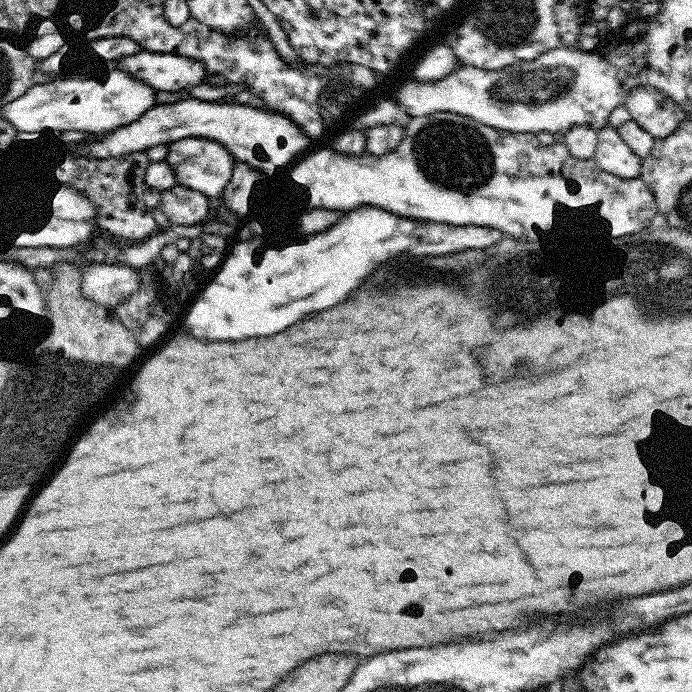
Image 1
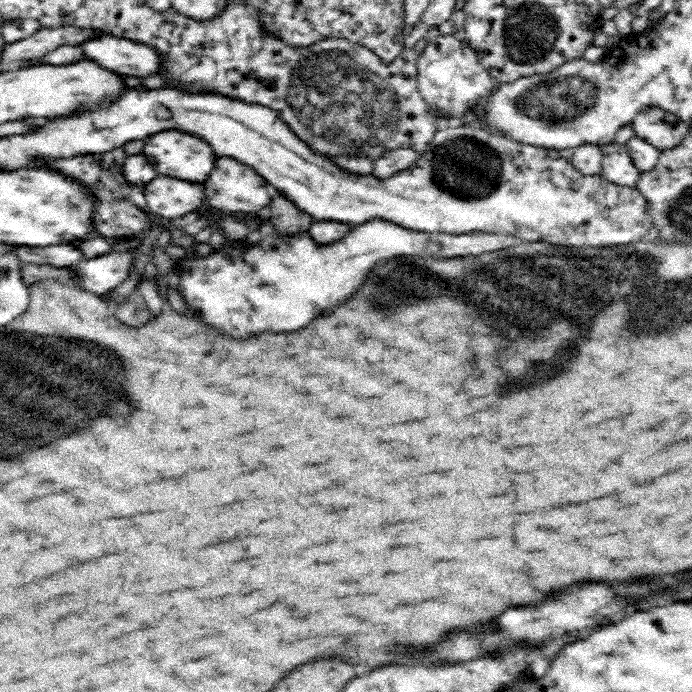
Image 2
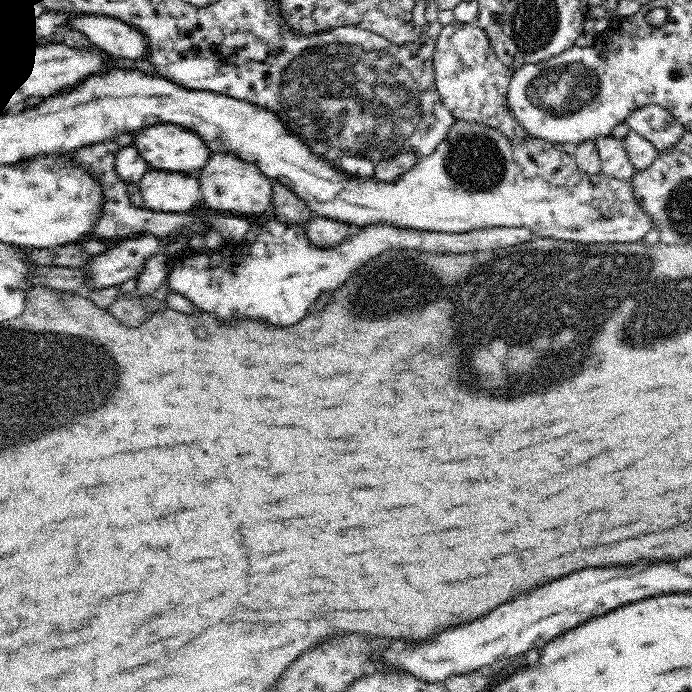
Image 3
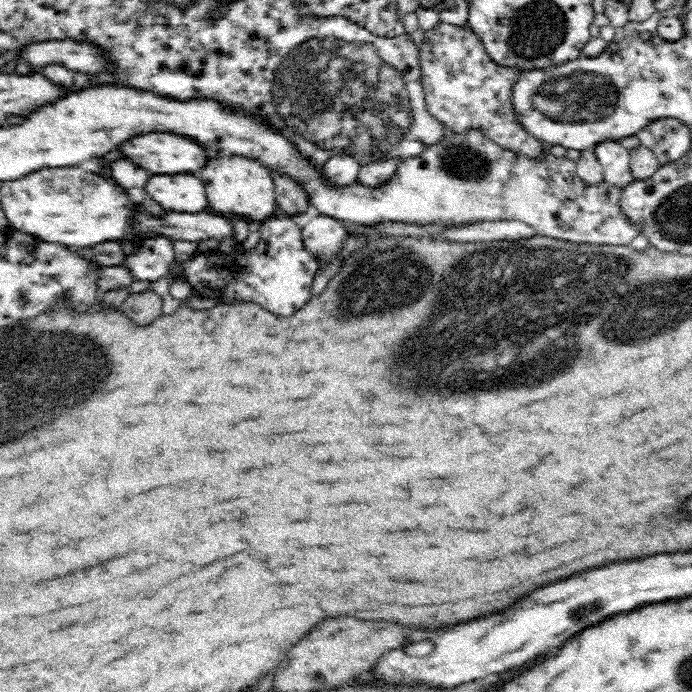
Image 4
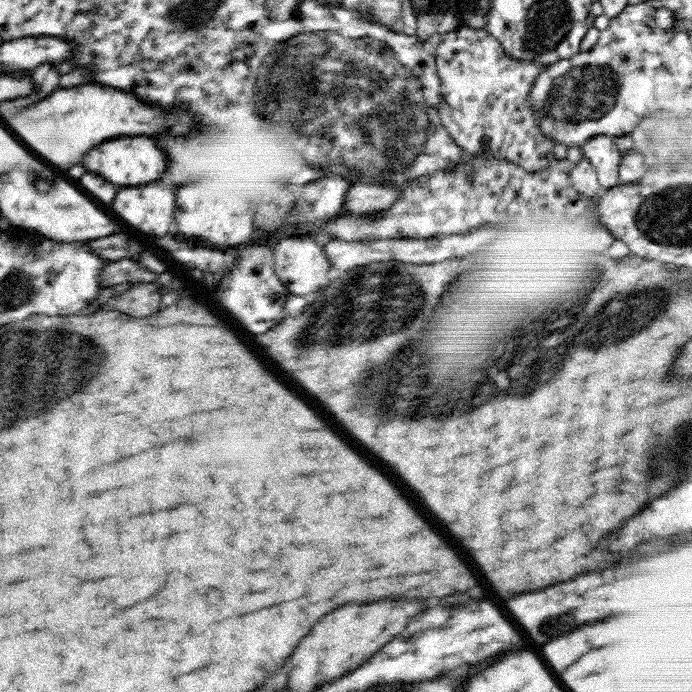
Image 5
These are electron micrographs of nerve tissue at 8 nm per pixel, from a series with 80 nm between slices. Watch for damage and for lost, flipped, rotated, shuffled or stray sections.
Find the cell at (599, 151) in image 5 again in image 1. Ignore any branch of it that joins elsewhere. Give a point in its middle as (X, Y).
(613, 153)

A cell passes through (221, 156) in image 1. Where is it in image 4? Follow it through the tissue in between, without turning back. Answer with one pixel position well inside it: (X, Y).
(160, 153)

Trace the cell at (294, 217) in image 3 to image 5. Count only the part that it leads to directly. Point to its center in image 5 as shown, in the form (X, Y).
(272, 201)

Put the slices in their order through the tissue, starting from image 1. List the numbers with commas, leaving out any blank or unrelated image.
1, 2, 3, 4, 5

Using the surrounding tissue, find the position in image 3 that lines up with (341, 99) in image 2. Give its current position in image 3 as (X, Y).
(350, 96)

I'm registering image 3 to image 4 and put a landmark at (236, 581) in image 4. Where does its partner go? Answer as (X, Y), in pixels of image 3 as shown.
(239, 589)

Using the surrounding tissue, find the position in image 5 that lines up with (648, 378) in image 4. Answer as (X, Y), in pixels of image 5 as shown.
(624, 382)

